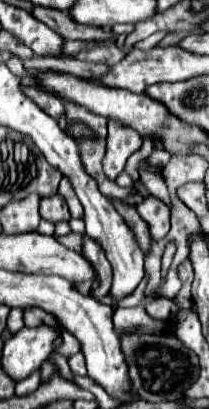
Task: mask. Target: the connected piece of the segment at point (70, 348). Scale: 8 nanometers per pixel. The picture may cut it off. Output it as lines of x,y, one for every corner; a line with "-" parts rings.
61,331
61,339
63,339
63,343
59,347
55,347
53,353
63,355
63,357
71,357
71,355
75,355
79,351
79,345
75,343
73,335
67,335
67,331

